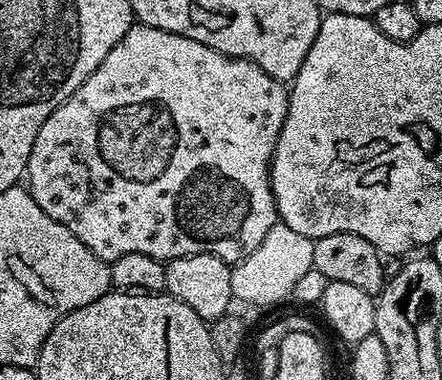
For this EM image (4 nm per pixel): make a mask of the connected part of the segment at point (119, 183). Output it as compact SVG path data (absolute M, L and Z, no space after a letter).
M133 24L106 55L106 59L102 59L99 67L51 113L46 123L42 123L42 131L38 131L38 139L34 139L34 151L30 151L26 188L32 194L34 203L38 203L38 207L42 207L50 219L62 223L66 231L86 243L86 247L103 261L111 263L122 259L122 255L141 253L150 255L158 262L167 263L176 257L205 253L218 255L218 259L229 263L239 263L258 251L270 227L278 223L270 170L272 152L286 119L288 94L285 82L266 75L266 71L262 71L262 67L252 61L227 57L214 47L206 47L206 43L198 43L198 39L190 39L186 35L162 31L149 25Z

